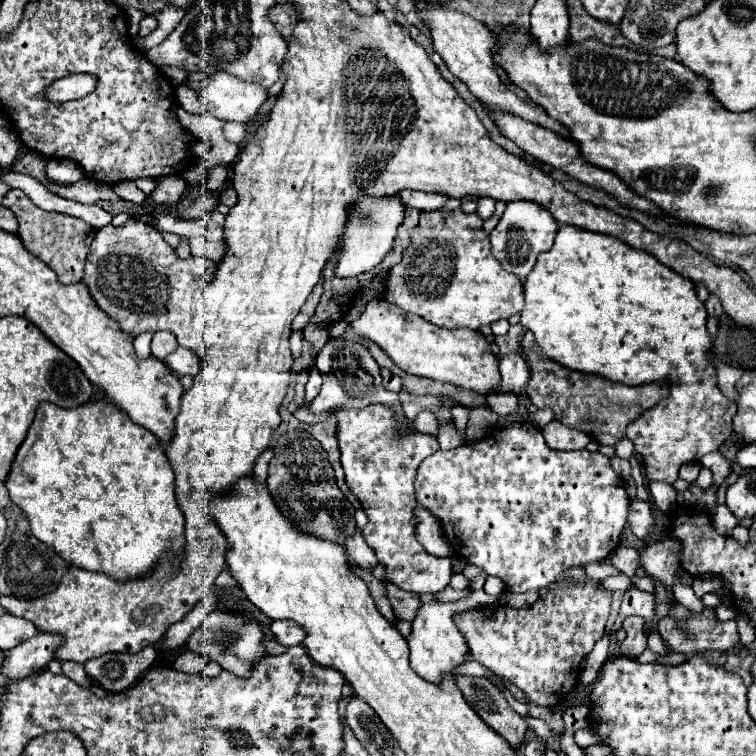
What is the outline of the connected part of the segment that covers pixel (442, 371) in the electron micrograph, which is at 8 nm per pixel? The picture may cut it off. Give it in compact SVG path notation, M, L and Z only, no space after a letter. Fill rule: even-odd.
M371 300L361 318L353 322L353 328L357 334L363 334L369 340L377 342L393 358L393 362L409 374L447 382L465 390L473 390L477 394L503 392L501 374L497 366L499 360L491 352L491 346L485 336L481 336L479 332L467 328L439 328L423 320L421 316L409 314L383 300Z

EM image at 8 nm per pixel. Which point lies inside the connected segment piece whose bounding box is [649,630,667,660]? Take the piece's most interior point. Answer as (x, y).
(655, 644)

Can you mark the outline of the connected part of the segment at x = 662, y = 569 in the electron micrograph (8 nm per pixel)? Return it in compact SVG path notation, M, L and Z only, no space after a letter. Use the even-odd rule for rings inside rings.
M665 538L639 550L639 566L649 578L661 582L667 592L673 592L673 576L679 570L679 552L681 544L677 540Z

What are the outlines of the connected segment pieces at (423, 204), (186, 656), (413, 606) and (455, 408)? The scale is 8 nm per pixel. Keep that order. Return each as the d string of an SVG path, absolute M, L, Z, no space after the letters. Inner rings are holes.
M401 190L399 198L407 204L413 206L417 210L439 210L445 206L445 202L449 200L449 196L441 196L437 192L409 192L409 190Z
M185 650L185 652L181 652L181 654L175 658L173 668L179 670L179 672L185 672L185 674L201 674L203 668L205 668L205 664L207 664L207 662L205 662L199 654Z
M387 584L385 586L387 590L387 598L393 606L393 612L397 618L401 620L413 620L417 608L421 608L421 596L415 594L415 592L405 592L401 588L397 588L395 584Z
M451 404L451 414L453 414L453 422L459 430L466 430L467 416L469 416L469 408L461 406L461 404Z

